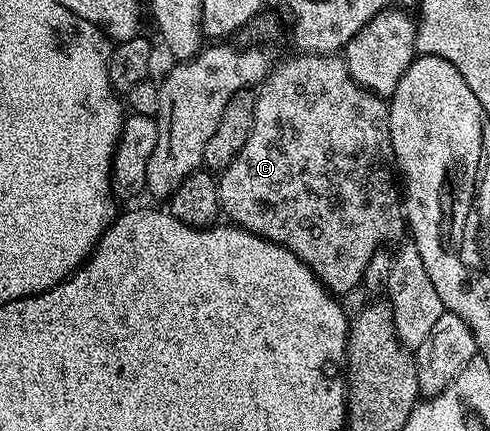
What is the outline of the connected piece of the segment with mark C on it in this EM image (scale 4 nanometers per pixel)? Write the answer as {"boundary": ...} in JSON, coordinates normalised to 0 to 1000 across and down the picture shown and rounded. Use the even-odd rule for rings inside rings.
{"boundary":[[[604,121],[598,128],[598,135],[588,135],[582,144],[565,142],[529,202],[518,251],[518,297],[510,306],[510,325],[502,325],[494,353],[486,353],[480,371],[453,397],[445,413],[449,483],[455,503],[467,517],[492,524],[512,543],[535,548],[543,557],[600,585],[600,594],[608,594],[608,603],[616,603],[645,633],[645,647],[671,677],[696,687],[741,657],[747,613],[755,613],[755,599],[763,594],[763,585],[800,566],[792,561],[810,559],[808,564],[814,564],[829,543],[824,480],[818,452],[812,448],[808,364],[796,325],[792,237],[778,220],[757,218],[745,200],[724,190],[714,176],[710,151],[702,146],[700,132],[686,125],[622,125],[618,121]]]}

